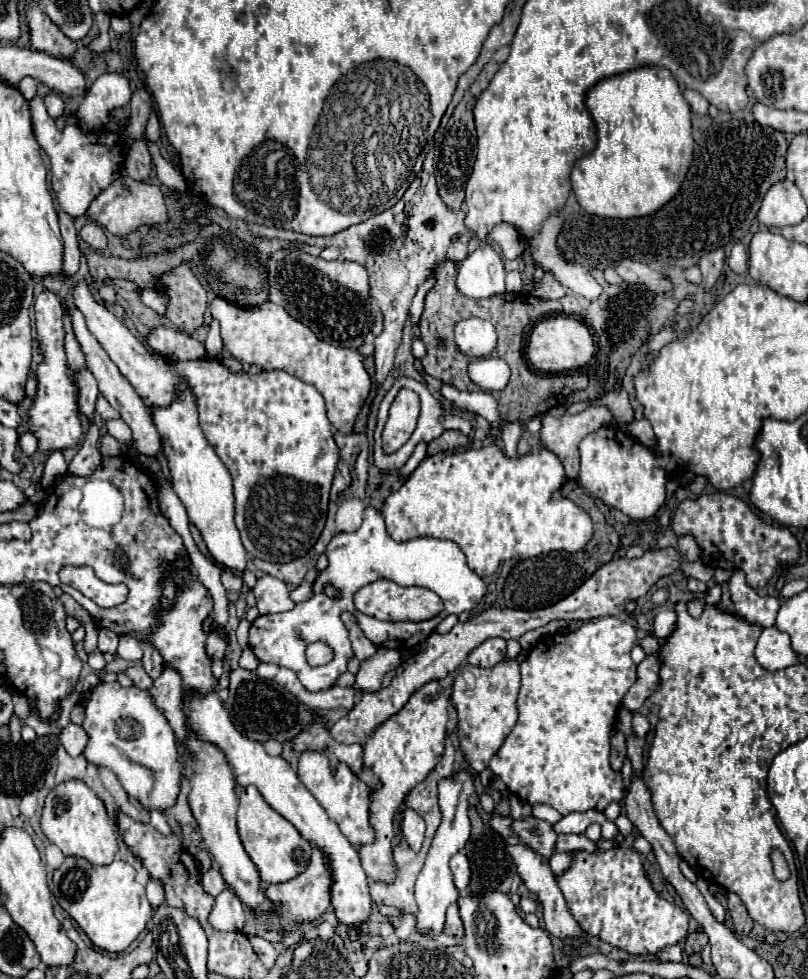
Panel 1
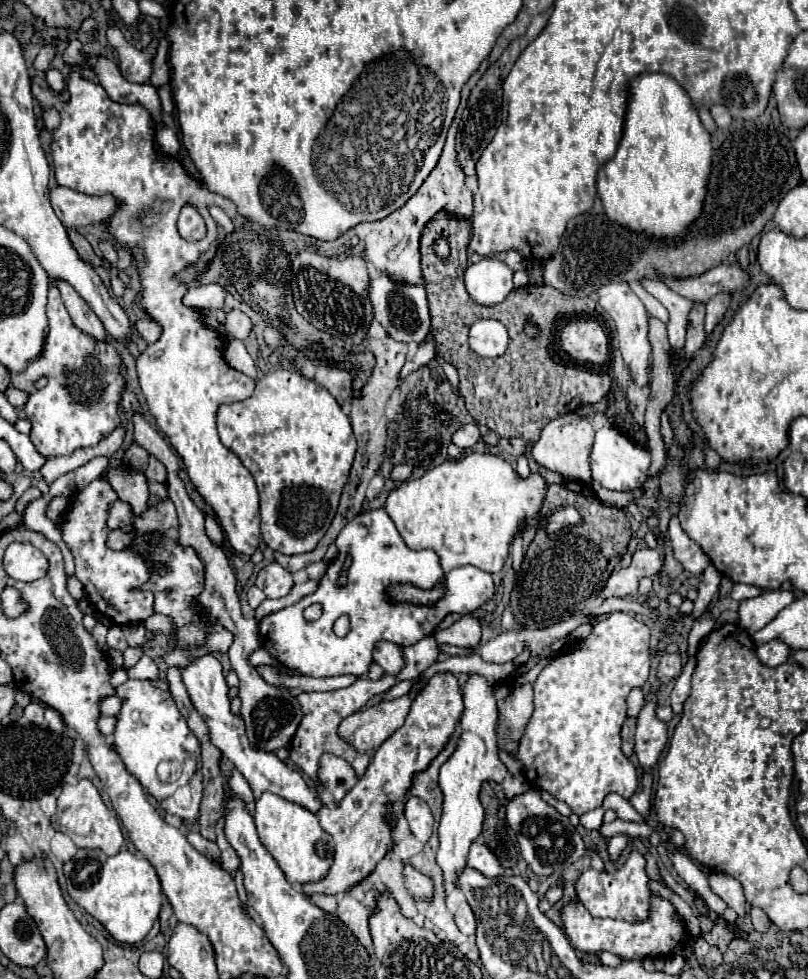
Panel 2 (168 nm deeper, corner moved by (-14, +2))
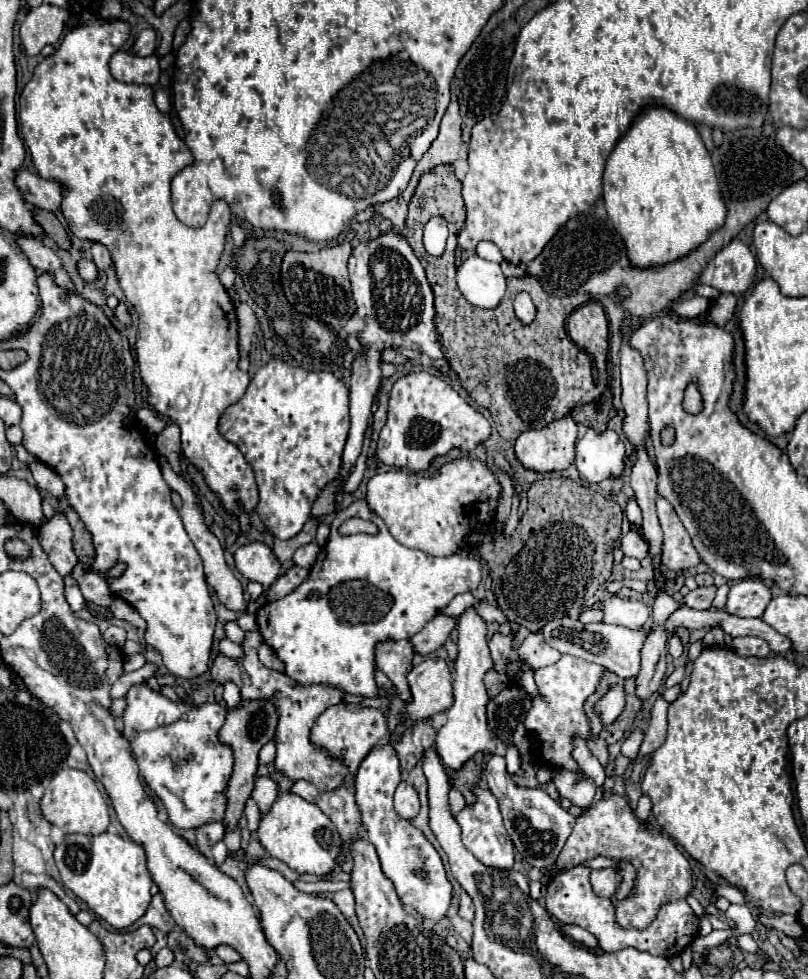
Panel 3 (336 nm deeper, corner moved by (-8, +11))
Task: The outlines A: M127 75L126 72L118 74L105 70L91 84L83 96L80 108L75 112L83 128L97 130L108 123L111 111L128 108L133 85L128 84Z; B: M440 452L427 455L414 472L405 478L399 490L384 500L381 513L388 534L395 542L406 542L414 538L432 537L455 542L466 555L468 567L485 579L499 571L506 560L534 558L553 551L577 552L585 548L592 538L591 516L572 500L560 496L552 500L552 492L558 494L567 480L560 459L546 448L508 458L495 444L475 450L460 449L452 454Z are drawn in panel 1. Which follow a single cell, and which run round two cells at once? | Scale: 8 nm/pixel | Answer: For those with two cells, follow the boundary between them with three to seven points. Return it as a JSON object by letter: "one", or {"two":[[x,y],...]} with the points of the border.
{"A":"one","B":"one"}

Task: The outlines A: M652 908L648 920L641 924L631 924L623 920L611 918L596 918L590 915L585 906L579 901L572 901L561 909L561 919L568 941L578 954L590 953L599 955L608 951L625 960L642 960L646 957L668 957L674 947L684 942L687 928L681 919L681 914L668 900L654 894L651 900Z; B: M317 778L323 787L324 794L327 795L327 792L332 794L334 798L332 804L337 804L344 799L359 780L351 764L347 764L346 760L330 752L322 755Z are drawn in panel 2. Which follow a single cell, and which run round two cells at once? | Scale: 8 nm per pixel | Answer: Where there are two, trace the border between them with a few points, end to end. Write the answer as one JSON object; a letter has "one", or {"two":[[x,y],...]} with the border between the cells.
{"A":"one","B":"one"}

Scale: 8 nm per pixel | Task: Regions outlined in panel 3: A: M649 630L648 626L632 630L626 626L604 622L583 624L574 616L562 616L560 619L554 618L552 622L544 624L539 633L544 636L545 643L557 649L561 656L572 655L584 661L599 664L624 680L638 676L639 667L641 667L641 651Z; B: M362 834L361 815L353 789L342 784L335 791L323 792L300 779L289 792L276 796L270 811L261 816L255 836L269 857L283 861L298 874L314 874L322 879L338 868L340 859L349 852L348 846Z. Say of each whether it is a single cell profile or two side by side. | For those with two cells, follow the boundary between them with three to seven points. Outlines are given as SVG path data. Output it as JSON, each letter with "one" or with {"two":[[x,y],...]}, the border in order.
{"A":"one","B":{"two":[[288,792],[294,792],[313,802],[330,819],[339,833],[344,853]]}}

